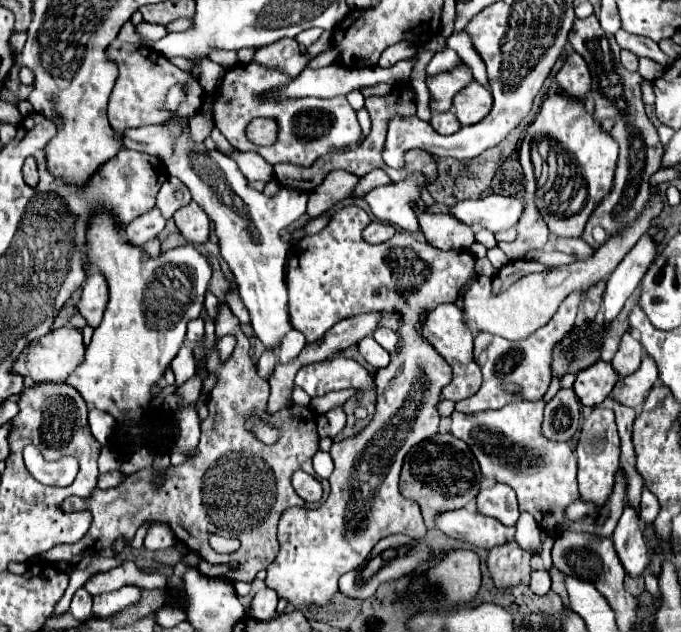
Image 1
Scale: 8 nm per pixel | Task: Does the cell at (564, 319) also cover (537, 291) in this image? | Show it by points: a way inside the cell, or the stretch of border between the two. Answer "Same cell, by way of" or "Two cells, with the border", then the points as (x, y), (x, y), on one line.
Two cells, with the border (478, 333), (488, 332), (510, 341), (526, 340), (539, 328), (549, 323), (549, 320), (557, 313), (561, 304), (572, 293), (582, 293), (582, 295)

